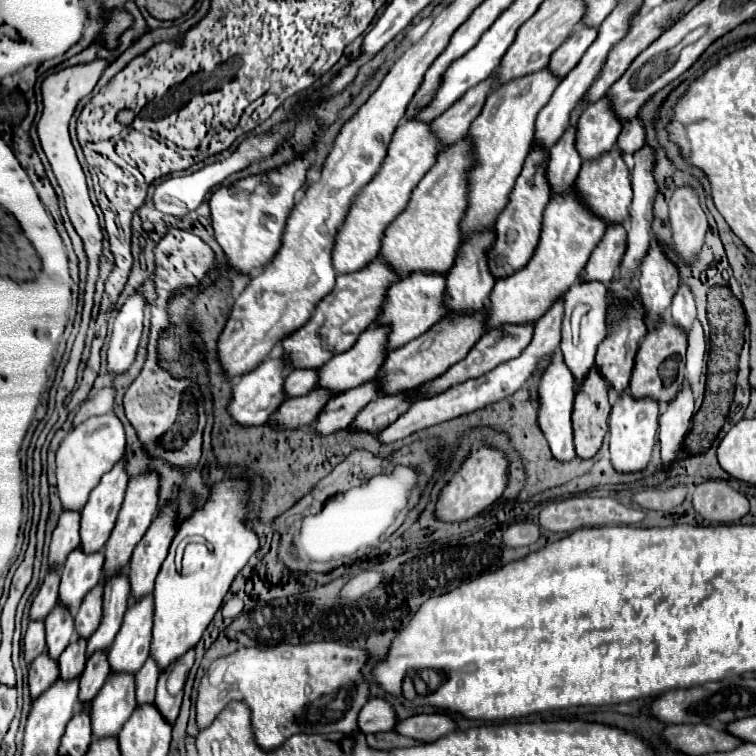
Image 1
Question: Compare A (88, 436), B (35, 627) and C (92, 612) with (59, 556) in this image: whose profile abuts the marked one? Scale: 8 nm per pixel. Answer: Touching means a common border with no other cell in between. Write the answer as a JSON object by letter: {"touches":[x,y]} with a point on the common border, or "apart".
{"A":{"touches":[70,510]},"B":"apart","C":"apart"}

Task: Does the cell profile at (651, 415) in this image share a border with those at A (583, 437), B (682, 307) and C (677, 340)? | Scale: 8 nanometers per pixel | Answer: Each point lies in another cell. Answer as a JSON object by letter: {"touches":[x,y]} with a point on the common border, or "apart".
{"A":{"touches":[607,418]},"B":"apart","C":{"touches":[643,396]}}

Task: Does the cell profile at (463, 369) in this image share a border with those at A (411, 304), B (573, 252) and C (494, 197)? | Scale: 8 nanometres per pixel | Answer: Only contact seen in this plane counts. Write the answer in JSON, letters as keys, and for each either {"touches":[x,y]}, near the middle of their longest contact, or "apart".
{"A":"apart","B":{"touches":[509,323]},"C":"apart"}

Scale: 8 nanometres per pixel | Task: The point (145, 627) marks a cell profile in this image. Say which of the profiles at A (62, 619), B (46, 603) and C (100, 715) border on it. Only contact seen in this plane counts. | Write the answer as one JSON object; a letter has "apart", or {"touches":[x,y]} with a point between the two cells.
{"A":"apart","B":"apart","C":{"touches":[123,670]}}

